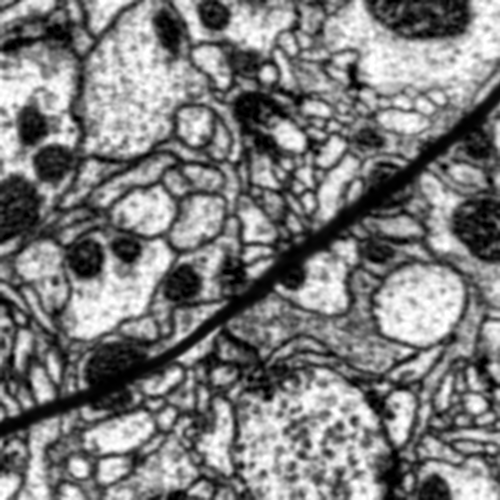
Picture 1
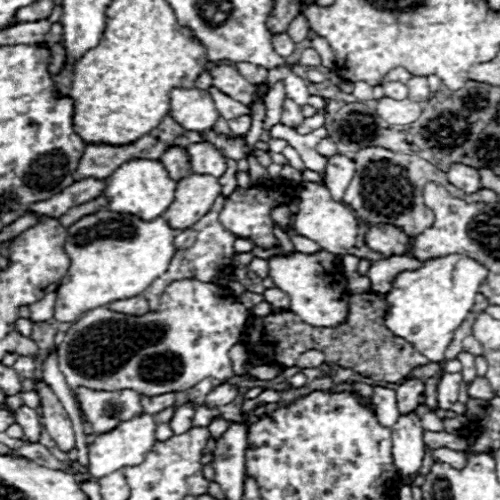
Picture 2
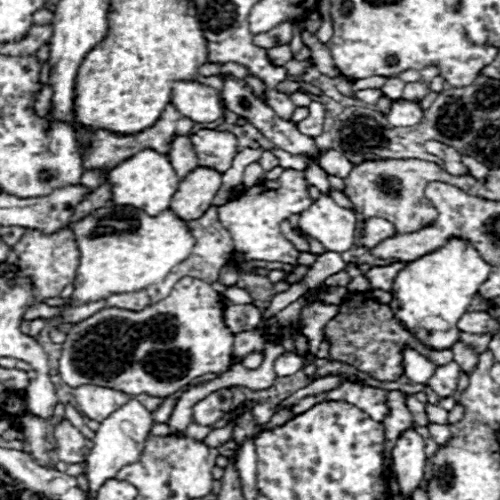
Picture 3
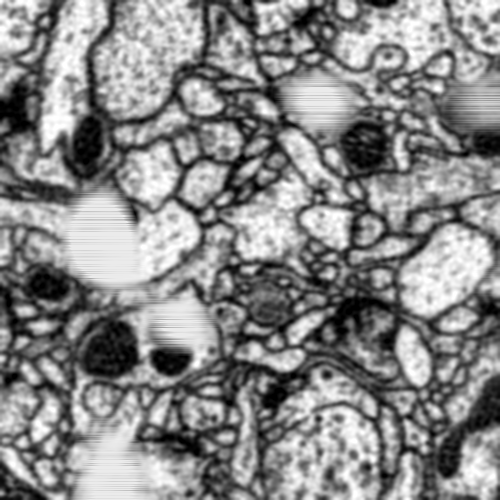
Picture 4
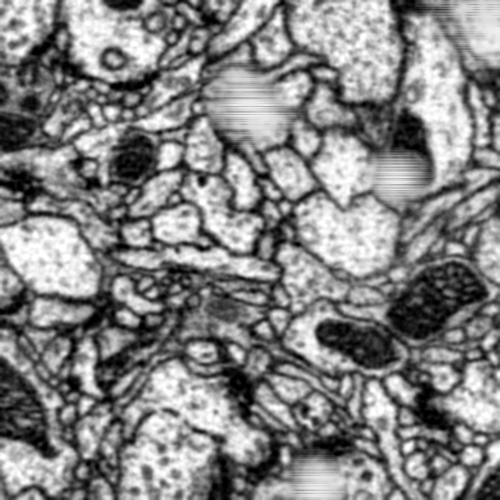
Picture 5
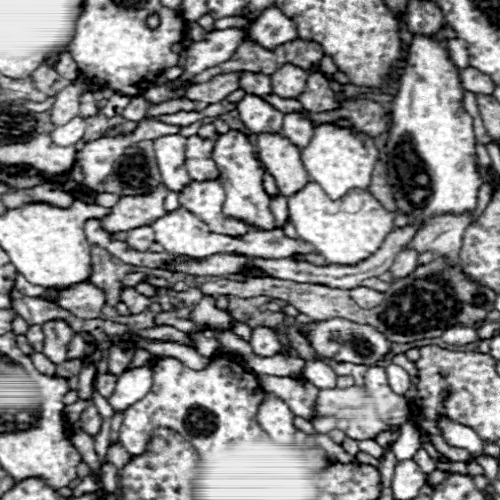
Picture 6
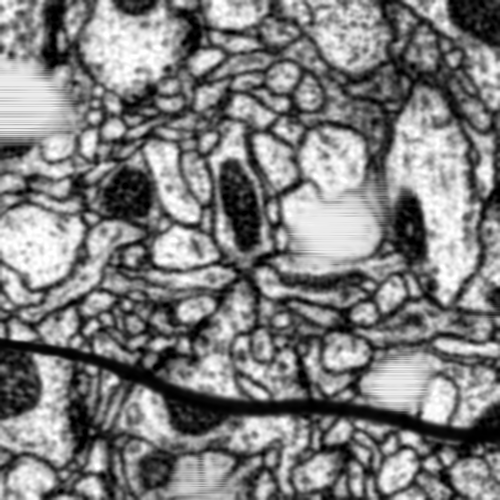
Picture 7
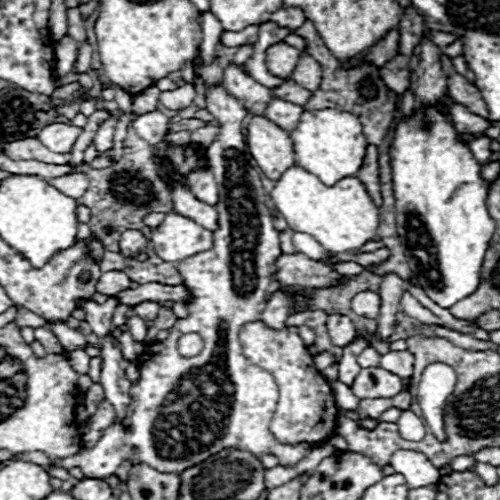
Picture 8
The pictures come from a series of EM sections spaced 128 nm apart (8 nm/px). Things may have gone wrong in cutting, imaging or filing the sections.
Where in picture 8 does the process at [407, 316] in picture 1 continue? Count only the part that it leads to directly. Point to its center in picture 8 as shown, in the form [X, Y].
[35, 220]

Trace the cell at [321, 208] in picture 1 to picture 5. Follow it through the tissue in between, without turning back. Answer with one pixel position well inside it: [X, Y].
[180, 225]

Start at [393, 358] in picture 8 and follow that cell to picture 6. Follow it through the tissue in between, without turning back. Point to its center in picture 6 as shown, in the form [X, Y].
[399, 382]

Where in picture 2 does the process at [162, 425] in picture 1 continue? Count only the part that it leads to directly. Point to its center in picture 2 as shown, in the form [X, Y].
[182, 421]

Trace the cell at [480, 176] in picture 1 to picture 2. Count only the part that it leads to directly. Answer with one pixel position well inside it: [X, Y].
[464, 178]

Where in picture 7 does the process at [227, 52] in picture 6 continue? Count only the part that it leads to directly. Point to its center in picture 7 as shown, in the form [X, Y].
[202, 61]

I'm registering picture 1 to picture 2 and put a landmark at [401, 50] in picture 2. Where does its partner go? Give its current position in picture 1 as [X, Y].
[410, 64]

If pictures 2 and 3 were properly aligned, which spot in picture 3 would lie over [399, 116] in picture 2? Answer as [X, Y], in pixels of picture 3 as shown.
[399, 116]

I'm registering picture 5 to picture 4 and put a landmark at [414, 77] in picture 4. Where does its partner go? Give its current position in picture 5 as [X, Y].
[85, 77]

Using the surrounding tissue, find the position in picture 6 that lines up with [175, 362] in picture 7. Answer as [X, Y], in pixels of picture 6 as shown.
[179, 342]

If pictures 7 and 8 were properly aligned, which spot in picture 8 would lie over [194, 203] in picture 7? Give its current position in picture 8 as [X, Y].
[196, 192]

